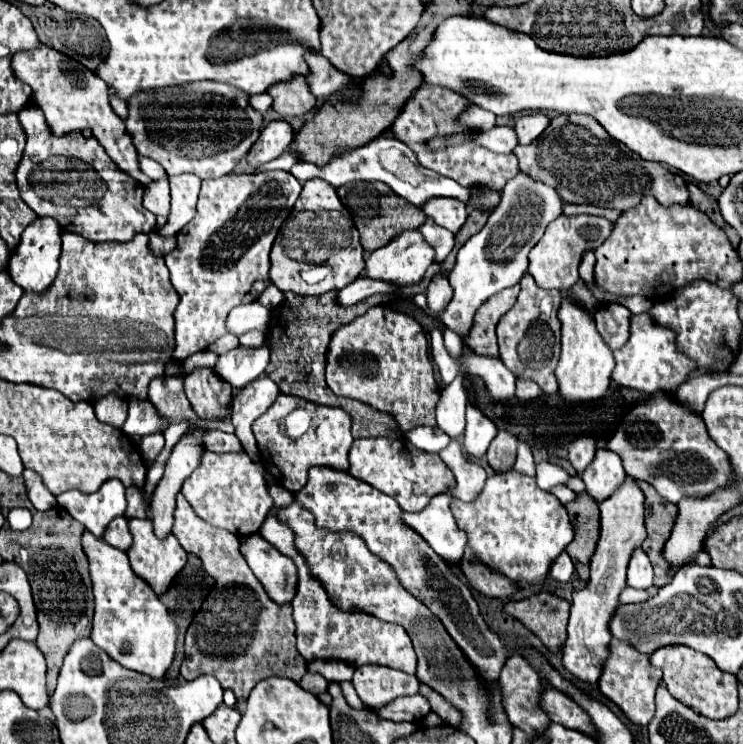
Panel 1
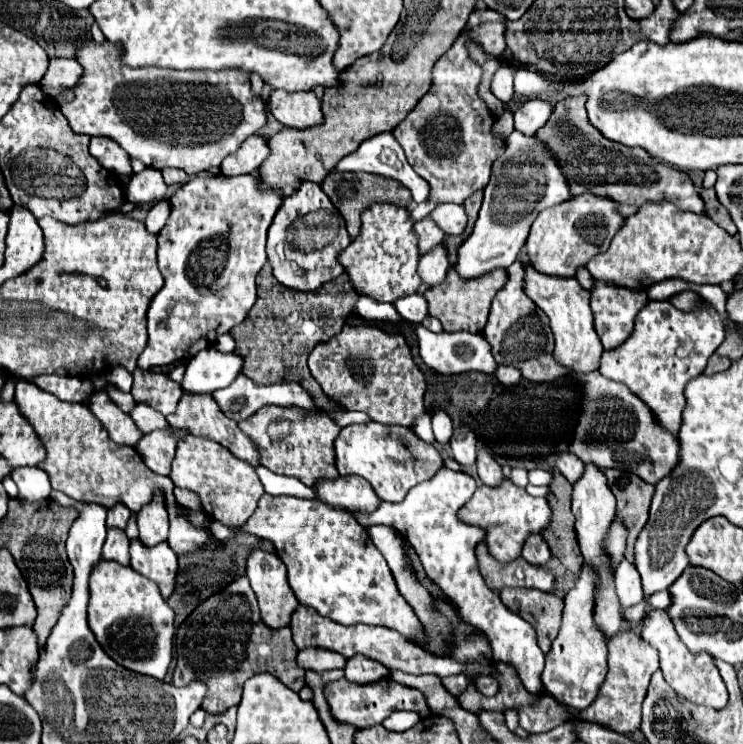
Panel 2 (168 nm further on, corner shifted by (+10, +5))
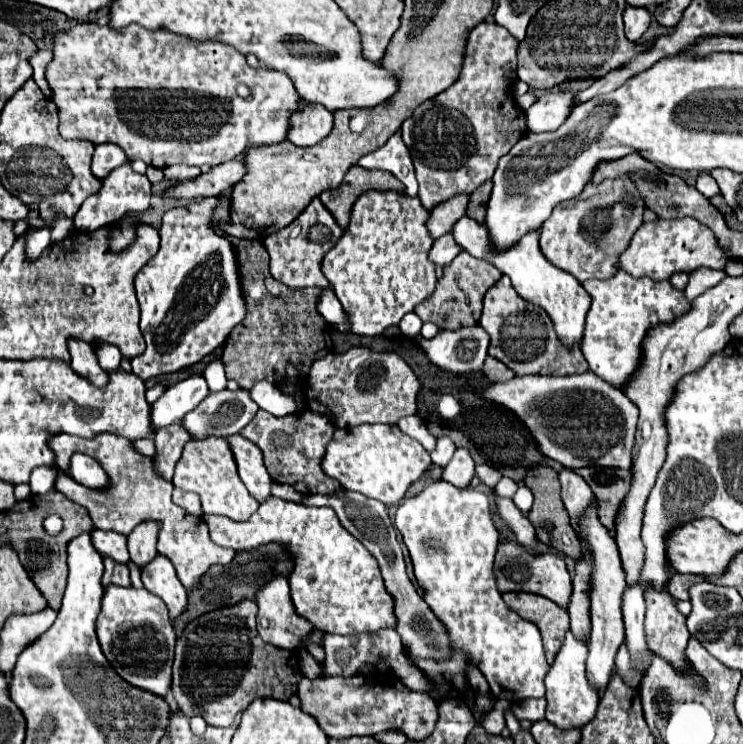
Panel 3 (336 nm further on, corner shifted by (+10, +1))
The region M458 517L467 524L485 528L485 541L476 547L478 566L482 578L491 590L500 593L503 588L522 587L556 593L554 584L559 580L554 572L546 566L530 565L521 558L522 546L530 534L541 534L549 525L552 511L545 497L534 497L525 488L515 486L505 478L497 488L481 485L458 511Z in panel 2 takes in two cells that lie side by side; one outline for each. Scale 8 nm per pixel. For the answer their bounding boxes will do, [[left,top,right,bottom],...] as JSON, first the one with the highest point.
[[458,478,552,562],[476,541,559,593]]

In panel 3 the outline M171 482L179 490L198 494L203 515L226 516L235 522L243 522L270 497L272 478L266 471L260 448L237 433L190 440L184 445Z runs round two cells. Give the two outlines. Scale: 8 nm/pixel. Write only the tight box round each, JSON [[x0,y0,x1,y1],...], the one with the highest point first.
[[225,433,272,503],[171,436,260,522]]

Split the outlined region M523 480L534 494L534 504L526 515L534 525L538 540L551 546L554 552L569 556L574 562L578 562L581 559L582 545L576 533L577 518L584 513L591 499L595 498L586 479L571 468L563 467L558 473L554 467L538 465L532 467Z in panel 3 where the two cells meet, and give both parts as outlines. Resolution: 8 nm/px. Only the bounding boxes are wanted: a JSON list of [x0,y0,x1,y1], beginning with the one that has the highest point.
[[523,465,582,562],[559,467,595,529]]

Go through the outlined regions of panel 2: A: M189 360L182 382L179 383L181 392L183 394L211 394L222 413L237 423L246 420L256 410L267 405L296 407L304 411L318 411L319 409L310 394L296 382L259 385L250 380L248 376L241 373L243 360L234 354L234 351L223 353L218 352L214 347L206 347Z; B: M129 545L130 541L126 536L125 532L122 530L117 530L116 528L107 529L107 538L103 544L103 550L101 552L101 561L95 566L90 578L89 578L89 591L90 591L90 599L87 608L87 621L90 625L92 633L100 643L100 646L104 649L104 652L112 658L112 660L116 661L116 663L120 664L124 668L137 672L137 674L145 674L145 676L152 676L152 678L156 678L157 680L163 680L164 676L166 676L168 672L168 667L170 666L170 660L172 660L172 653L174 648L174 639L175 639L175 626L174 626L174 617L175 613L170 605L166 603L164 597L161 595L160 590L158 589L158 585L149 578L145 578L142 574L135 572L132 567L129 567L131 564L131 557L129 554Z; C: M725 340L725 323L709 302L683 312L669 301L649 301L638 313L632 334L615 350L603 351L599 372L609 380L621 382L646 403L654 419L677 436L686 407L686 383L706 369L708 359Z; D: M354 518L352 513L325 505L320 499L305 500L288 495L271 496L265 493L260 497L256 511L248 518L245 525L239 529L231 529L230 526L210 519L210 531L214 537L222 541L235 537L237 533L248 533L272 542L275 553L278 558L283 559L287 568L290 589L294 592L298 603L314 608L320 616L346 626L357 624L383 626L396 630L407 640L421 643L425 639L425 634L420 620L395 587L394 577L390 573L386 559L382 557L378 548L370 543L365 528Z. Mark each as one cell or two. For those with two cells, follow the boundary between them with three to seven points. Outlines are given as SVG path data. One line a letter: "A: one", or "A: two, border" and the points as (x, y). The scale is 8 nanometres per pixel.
A: two, border (241, 373), (225, 387), (216, 389), (212, 394)
B: two, border (101, 559), (117, 561), (128, 567)
C: one
D: one

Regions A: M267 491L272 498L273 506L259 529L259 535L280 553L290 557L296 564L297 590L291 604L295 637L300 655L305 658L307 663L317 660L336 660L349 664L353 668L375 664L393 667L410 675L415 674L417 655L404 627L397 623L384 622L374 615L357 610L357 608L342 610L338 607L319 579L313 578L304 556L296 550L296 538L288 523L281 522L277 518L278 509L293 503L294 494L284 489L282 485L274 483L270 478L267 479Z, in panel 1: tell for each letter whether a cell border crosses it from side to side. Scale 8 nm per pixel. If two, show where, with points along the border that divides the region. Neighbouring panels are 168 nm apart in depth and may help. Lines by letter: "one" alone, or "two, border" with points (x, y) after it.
A: one

